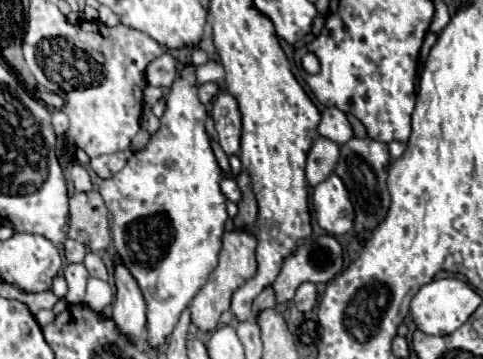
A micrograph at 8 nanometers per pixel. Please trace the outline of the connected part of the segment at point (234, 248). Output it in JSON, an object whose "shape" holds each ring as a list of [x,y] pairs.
{"shape":[[[233,230],[233,232],[223,234],[223,248],[221,248],[221,254],[219,254],[219,264],[211,272],[207,284],[199,290],[199,294],[193,298],[193,302],[189,306],[191,308],[191,324],[195,324],[203,334],[209,334],[209,332],[213,332],[217,328],[219,316],[231,308],[233,292],[241,284],[245,284],[249,278],[255,276],[255,272],[257,272],[255,246],[257,246],[255,236],[251,236],[247,232]]]}

